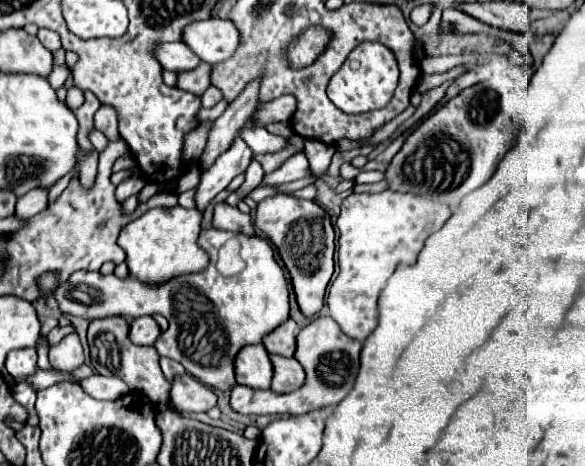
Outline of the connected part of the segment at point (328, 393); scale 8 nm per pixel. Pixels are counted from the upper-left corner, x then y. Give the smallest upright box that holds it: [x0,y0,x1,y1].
[230,316,362,414]

